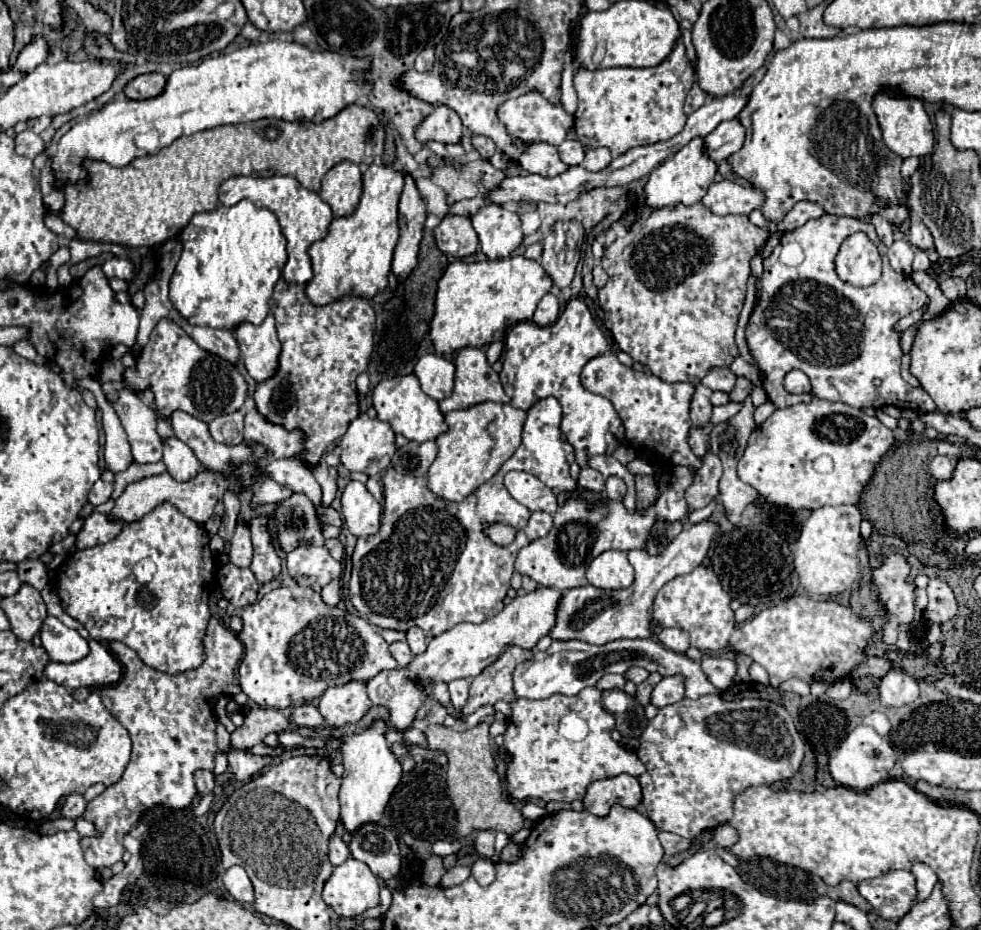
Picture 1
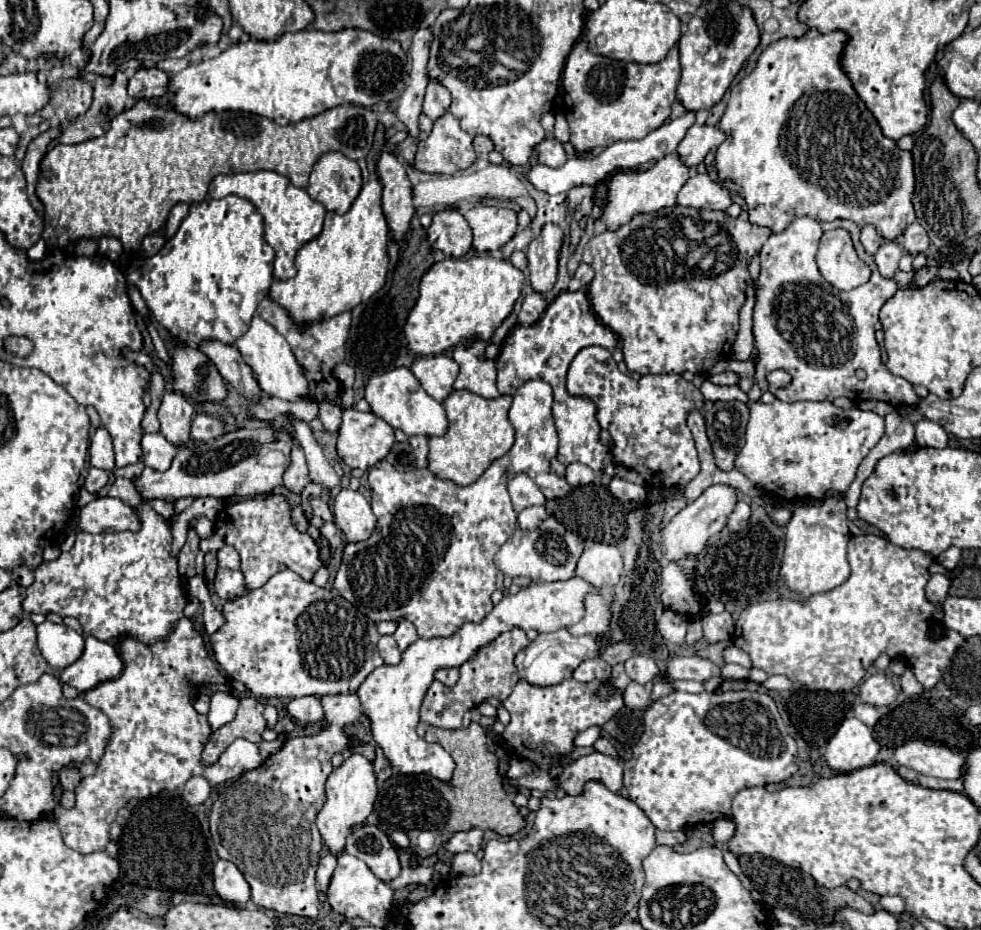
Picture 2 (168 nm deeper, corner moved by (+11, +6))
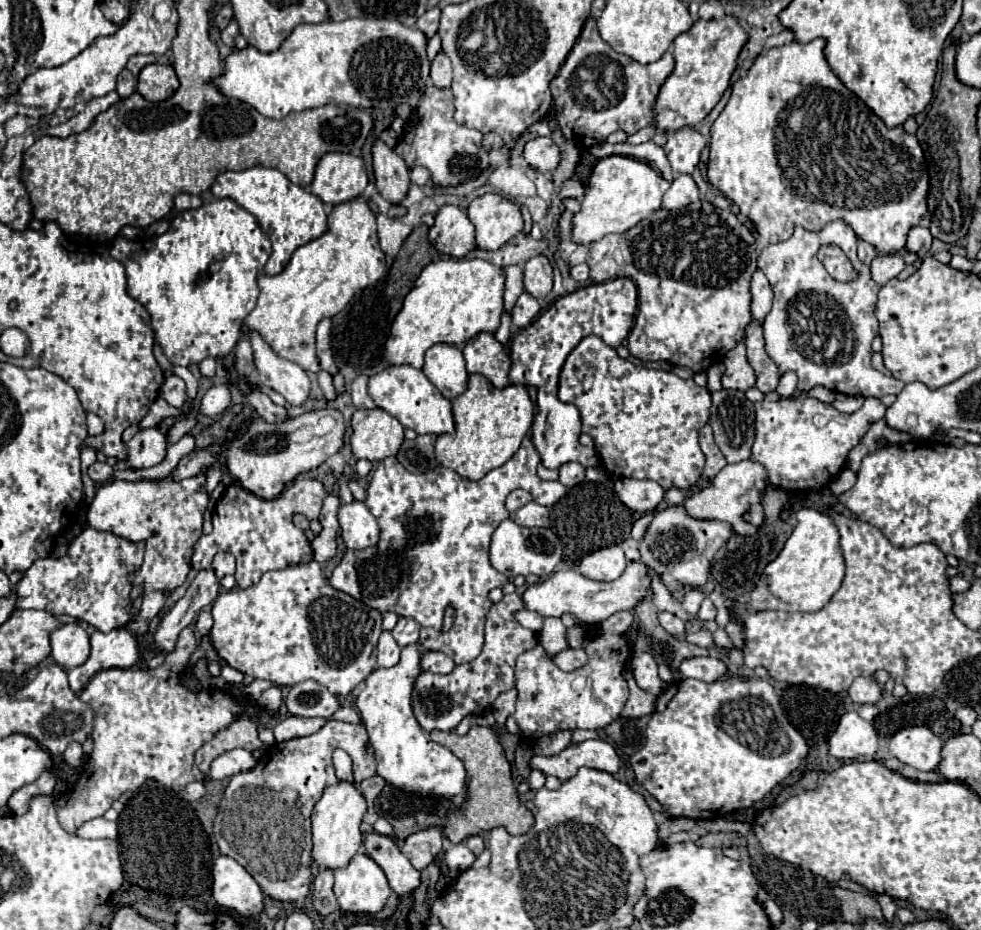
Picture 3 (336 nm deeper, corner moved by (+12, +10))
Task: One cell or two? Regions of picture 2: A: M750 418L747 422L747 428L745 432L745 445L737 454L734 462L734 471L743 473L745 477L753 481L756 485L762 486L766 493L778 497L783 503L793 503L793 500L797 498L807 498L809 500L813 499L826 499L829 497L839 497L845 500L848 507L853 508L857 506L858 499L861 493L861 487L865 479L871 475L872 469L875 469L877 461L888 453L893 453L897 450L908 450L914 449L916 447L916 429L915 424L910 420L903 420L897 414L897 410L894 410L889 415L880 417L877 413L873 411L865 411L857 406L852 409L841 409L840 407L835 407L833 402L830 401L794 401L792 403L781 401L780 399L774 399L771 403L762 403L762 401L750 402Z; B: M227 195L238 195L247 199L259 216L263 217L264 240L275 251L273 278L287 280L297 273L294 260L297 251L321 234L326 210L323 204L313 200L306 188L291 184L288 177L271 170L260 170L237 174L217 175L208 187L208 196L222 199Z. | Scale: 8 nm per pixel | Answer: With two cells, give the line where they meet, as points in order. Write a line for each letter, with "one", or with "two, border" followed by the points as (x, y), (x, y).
A: two, border (884, 418), (884, 432), (860, 461), (854, 478), (848, 485), (843, 497)
B: one

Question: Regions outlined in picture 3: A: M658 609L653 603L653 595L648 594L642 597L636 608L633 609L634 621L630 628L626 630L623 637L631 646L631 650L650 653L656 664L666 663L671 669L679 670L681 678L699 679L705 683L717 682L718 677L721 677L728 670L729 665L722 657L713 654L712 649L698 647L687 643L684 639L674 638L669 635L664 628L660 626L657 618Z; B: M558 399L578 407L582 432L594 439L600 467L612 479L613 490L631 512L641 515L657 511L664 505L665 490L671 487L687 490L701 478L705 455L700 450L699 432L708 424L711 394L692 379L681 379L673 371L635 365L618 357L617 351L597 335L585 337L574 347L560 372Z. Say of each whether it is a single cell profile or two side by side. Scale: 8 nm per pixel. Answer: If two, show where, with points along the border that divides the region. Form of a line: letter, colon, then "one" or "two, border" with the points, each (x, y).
A: two, border (713, 654), (685, 658), (678, 665), (679, 669)
B: two, border (612, 479), (624, 476), (649, 479), (657, 482), (665, 489)

